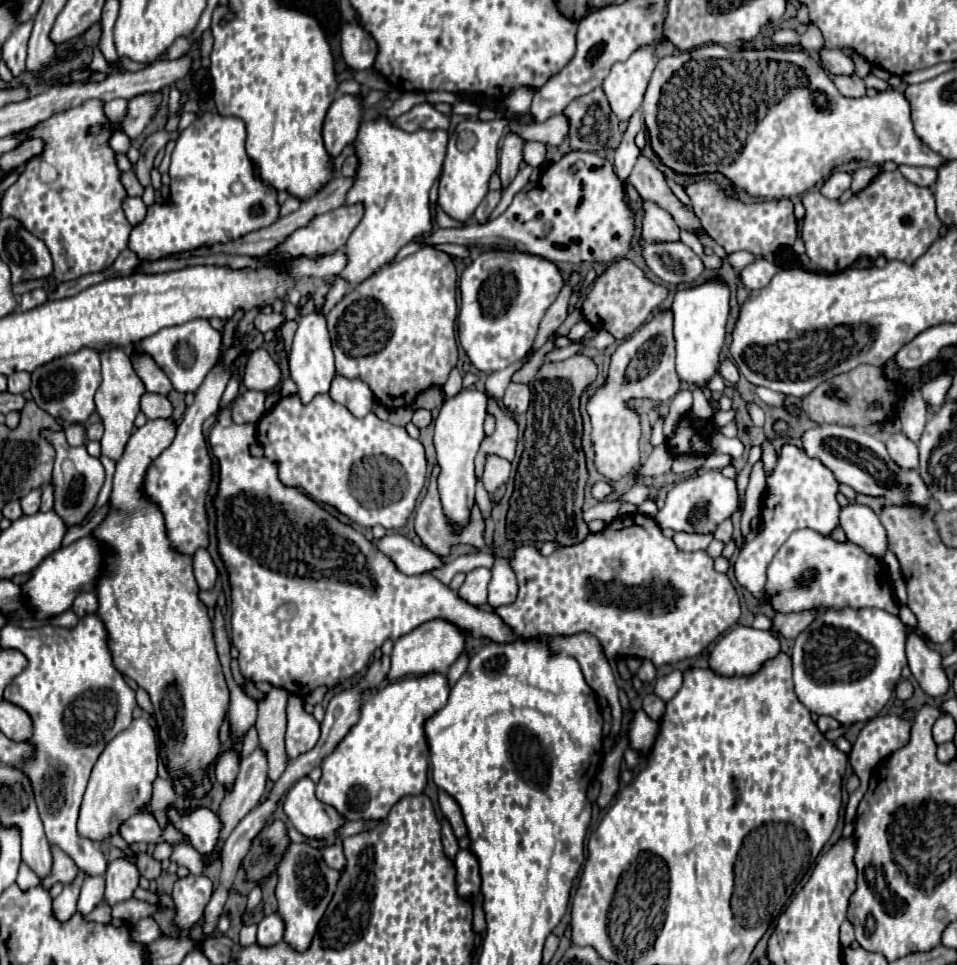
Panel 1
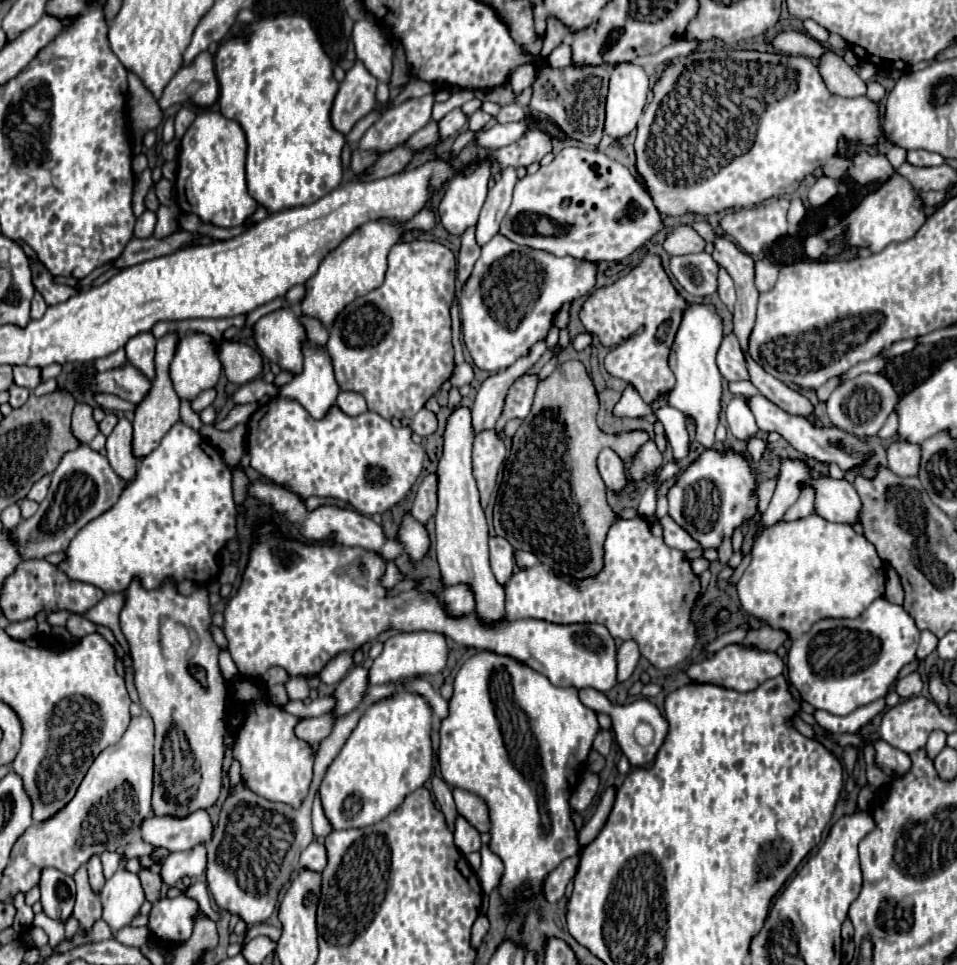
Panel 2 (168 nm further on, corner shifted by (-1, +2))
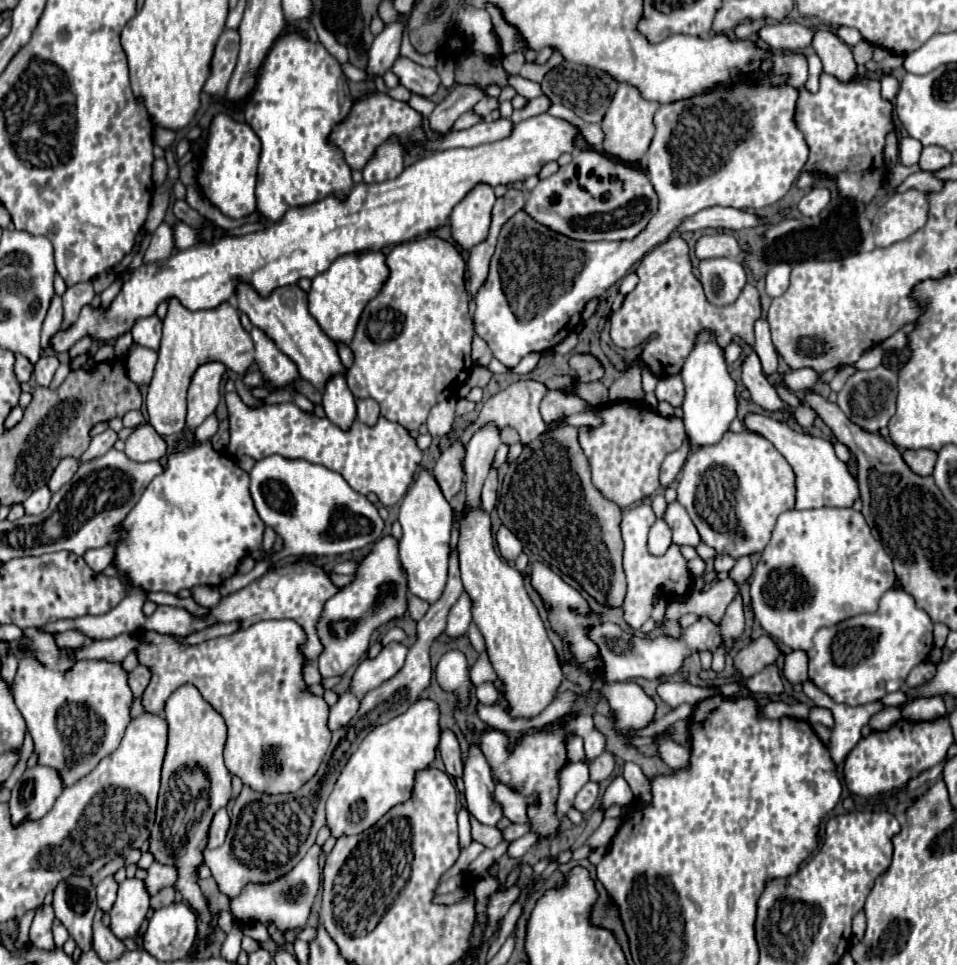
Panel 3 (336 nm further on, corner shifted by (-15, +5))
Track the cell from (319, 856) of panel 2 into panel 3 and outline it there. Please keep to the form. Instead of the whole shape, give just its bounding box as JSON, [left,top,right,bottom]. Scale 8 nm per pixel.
[230,844,322,930]

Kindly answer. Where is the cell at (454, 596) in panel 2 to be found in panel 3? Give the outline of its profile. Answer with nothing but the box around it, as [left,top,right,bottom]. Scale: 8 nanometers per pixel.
[446,592,472,638]

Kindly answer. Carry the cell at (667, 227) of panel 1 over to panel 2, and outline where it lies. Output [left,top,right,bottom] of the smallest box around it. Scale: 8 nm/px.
[664,225,706,255]

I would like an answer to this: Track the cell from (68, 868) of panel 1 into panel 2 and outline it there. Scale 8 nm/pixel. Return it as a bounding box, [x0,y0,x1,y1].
[74,867,102,931]

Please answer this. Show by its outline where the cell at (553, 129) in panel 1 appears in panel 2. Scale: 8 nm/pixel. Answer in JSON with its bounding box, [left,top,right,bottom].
[474,121,526,149]

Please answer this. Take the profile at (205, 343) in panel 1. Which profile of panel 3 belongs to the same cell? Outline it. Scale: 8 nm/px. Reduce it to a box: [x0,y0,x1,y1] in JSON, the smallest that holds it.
[186,360,226,430]

